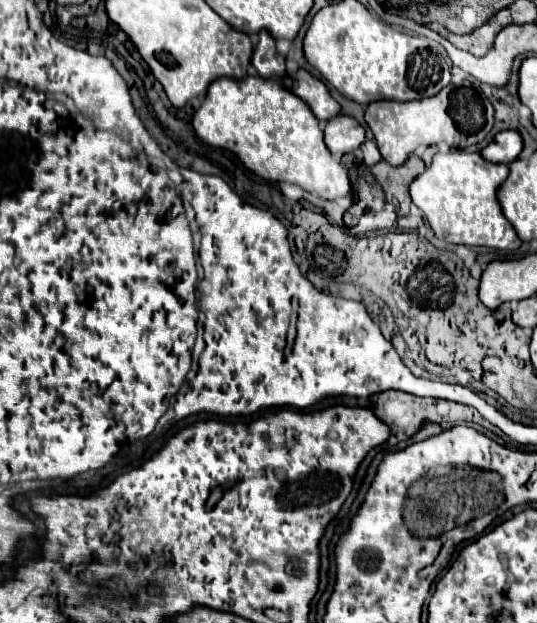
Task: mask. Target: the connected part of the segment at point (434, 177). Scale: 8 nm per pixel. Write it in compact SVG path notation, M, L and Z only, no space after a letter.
M451 150L447 154L437 152L433 164L413 180L411 198L413 204L423 210L437 238L445 242L517 250L521 240L511 222L503 216L497 200L497 190L505 182L507 174L507 164L491 164L483 160L481 154L469 154L465 150Z

